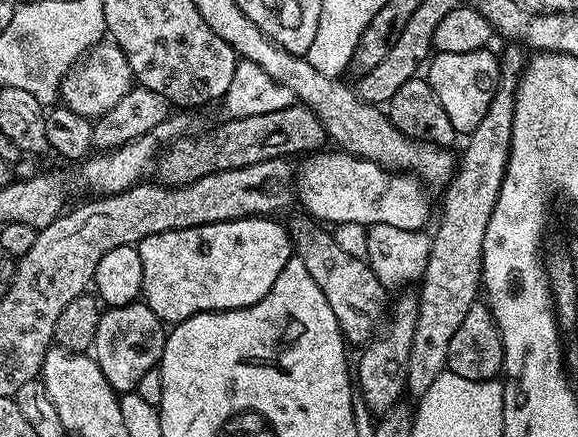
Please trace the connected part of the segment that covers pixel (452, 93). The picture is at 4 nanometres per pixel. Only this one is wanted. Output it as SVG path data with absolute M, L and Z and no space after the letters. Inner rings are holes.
M487 48L469 50L469 54L449 54L435 52L425 68L425 79L433 86L433 94L437 94L441 106L445 106L445 114L449 114L449 122L453 122L453 130L457 134L470 134L481 126L481 118L485 118L485 110L489 110L489 102L499 89L500 57Z

